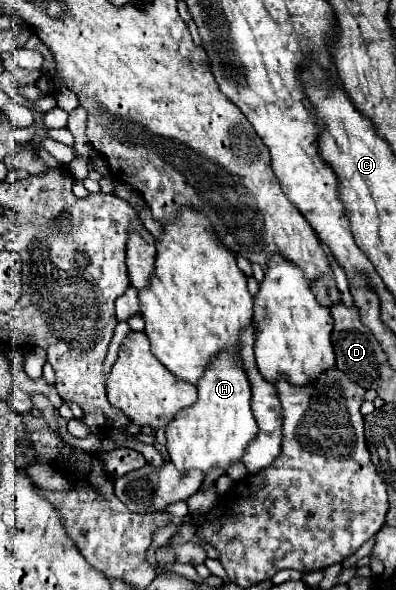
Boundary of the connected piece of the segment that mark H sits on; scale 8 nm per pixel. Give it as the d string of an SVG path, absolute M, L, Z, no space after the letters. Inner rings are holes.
M222 354L208 366L198 384L198 400L190 408L176 414L166 430L166 448L170 462L180 470L200 470L208 474L212 468L228 468L242 460L244 450L256 438L258 424L250 410L250 382L242 366L228 354Z

